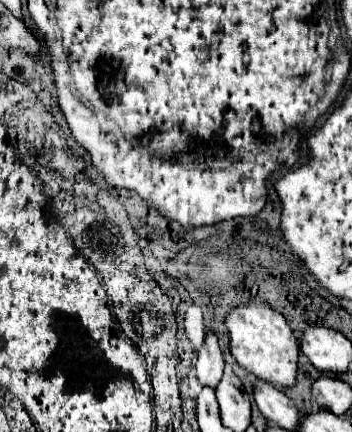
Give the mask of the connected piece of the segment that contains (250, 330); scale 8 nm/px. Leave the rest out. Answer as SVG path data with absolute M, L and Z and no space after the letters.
M249 302L237 306L227 316L227 330L231 336L231 354L233 358L259 380L275 386L275 388L291 388L297 382L297 358L299 358L299 342L295 340L293 330L285 322L285 318L271 310L265 302Z

